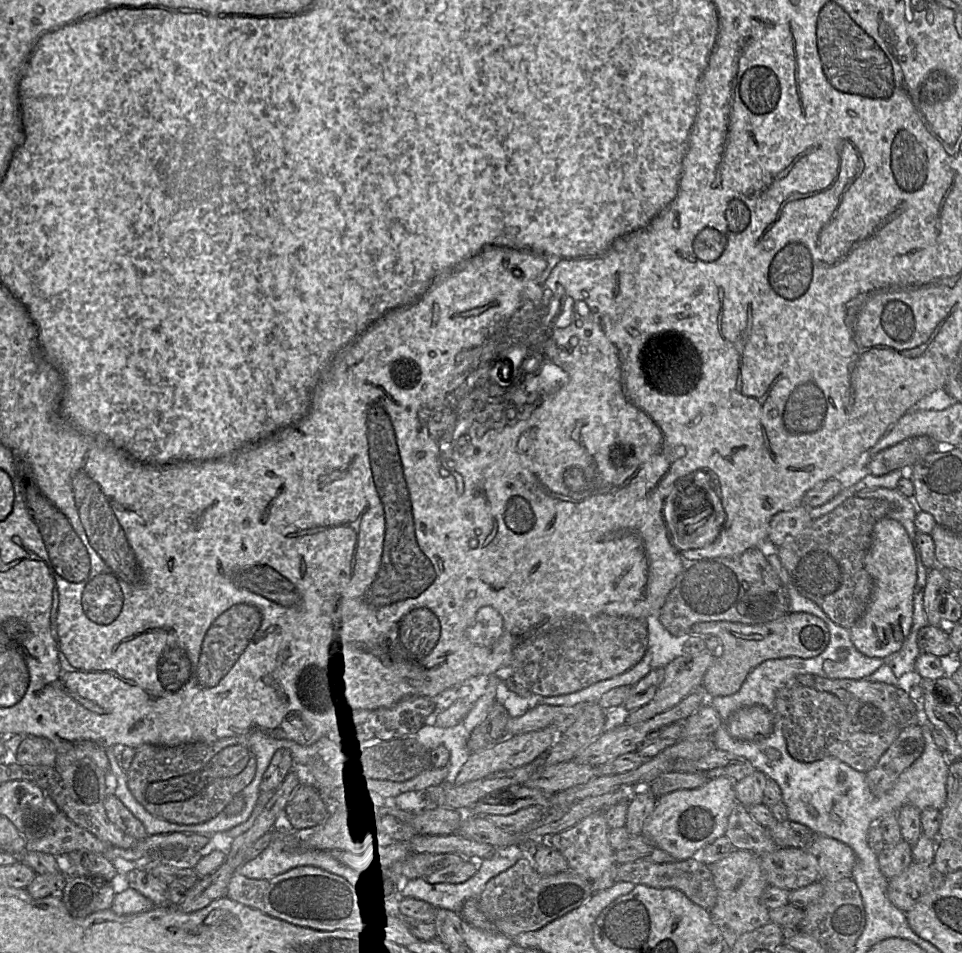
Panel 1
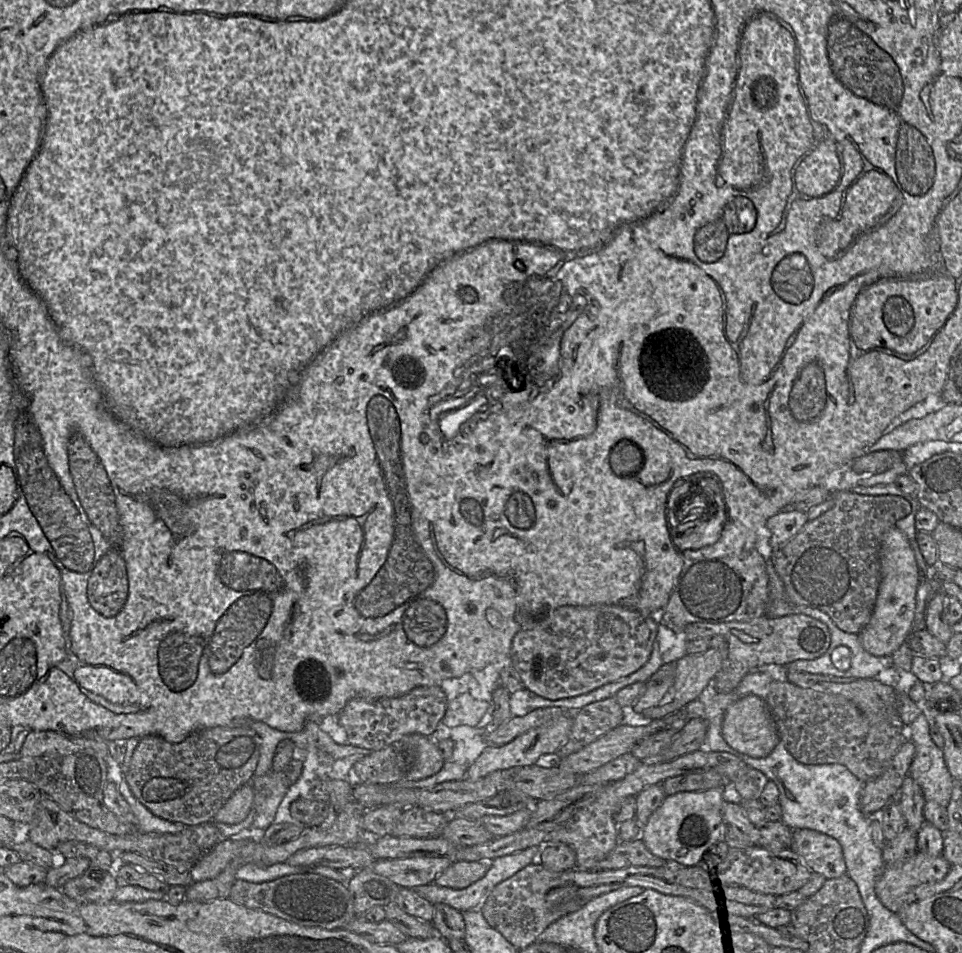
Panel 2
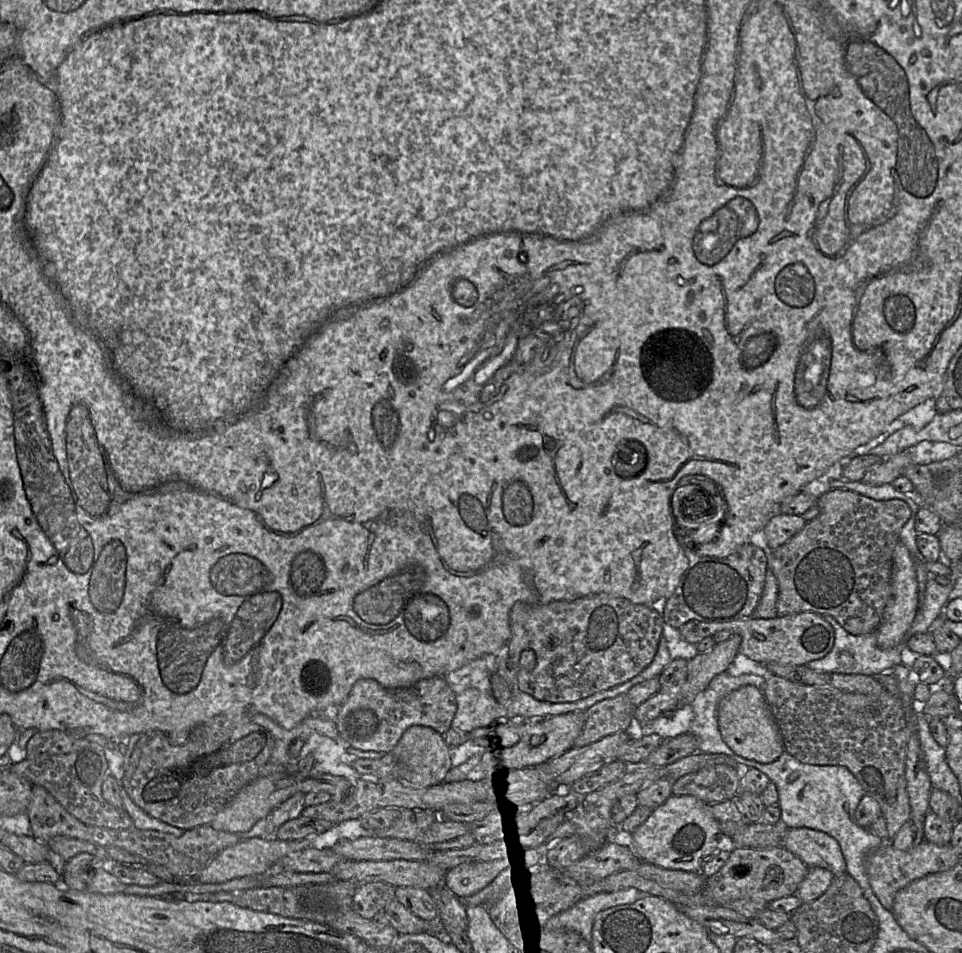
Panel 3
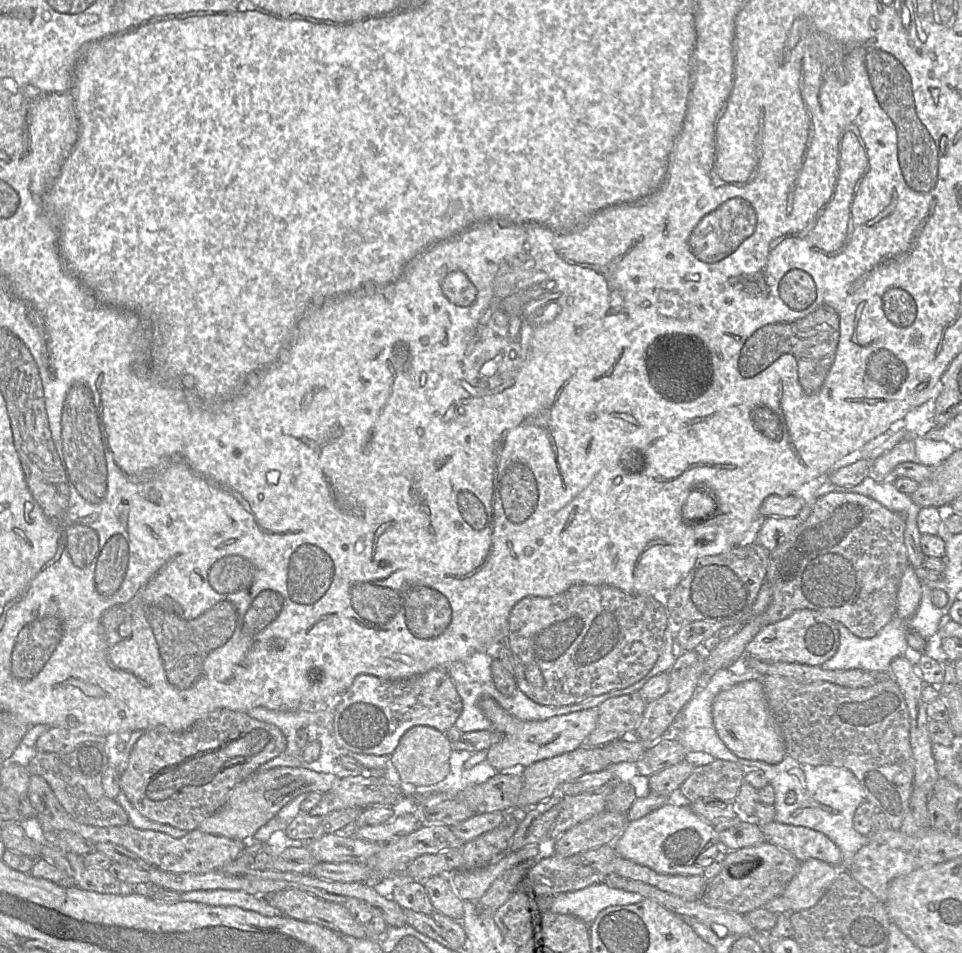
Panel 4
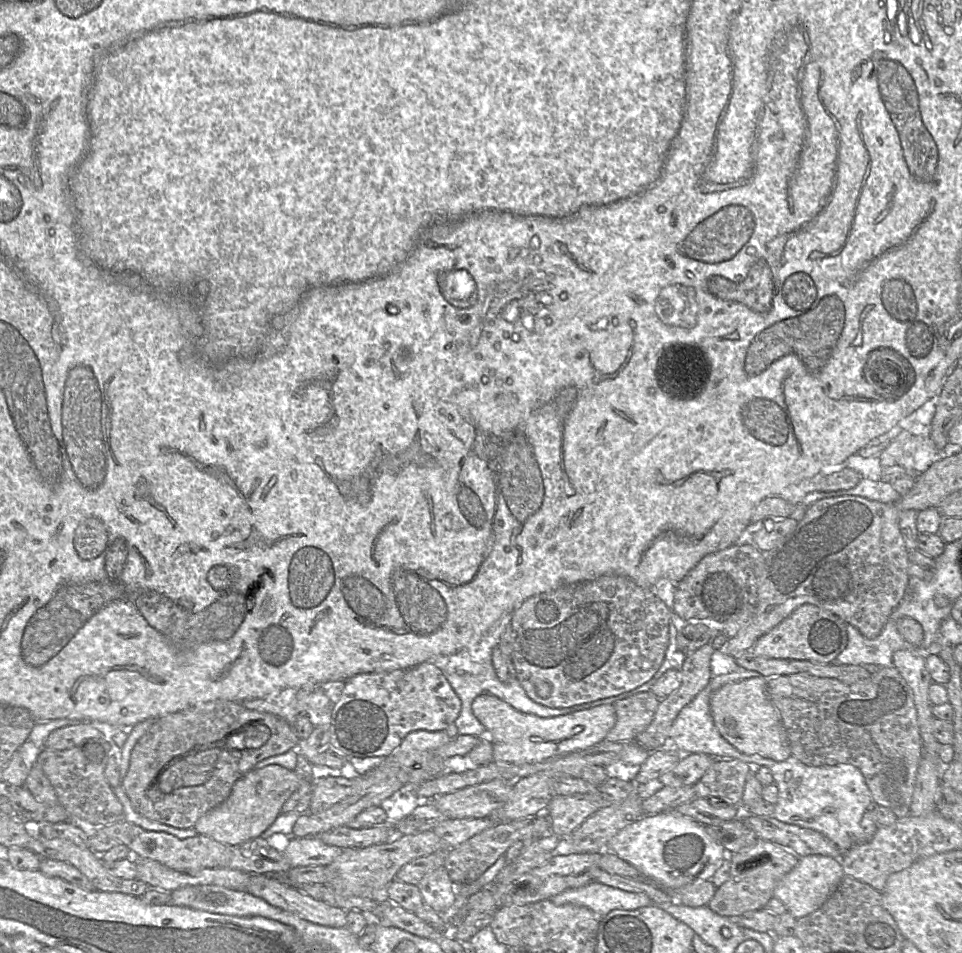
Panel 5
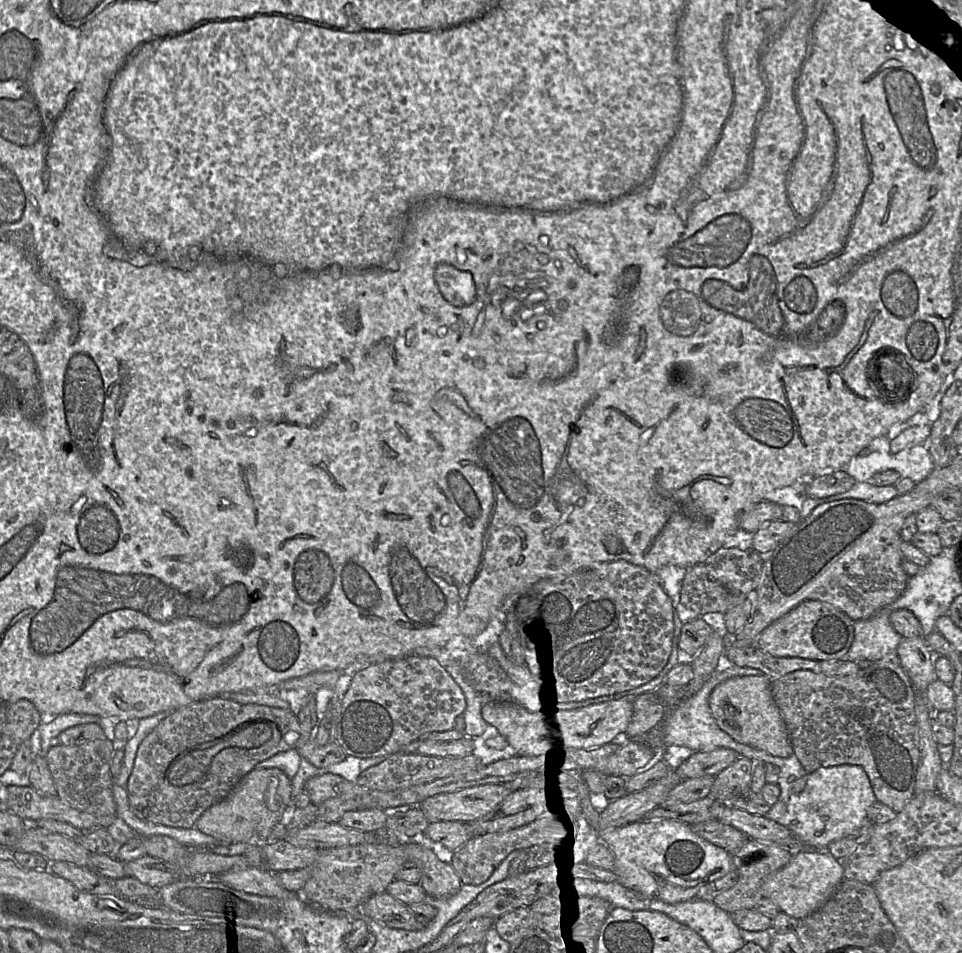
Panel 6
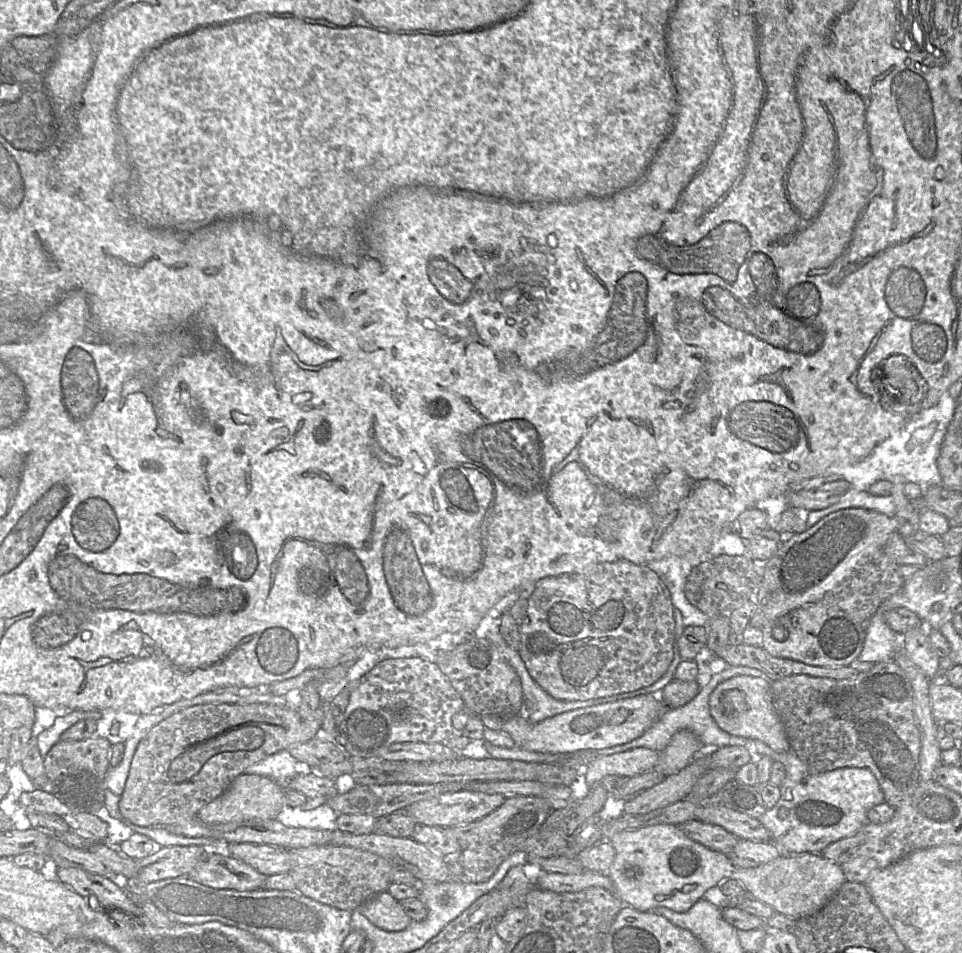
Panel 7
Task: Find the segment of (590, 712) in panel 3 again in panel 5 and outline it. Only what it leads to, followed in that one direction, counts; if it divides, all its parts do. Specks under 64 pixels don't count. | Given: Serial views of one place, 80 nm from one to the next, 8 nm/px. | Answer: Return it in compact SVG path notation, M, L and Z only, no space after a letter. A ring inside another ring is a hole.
M651 691L640 692L613 705L616 722L605 740L610 742L635 742L636 736L652 722L660 699Z

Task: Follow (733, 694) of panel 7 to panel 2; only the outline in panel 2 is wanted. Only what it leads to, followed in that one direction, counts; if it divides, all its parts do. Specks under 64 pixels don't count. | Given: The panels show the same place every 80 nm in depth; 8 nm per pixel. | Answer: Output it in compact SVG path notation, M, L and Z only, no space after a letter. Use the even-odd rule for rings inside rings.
M745 696L728 706L722 721L722 736L733 749L753 758L768 756L780 742L778 730L765 700Z

